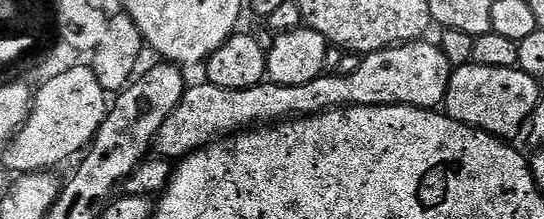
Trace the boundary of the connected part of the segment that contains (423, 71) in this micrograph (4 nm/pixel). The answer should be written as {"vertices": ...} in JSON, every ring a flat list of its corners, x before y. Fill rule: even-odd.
{"vertices":[[429,38,412,40,406,44,396,44,378,52,361,56,358,68,351,74,322,74,311,82,303,82,303,86,283,86,272,82,262,82,243,90,227,90,223,86,215,86,208,82,200,82,186,87,183,98,175,110,163,122,161,132,157,135,155,148,164,159,170,162,180,161,199,148,204,148,218,138,236,134,254,126,268,126,274,122,314,116,317,112,329,112,333,108,350,108,351,106,383,106,384,104,402,104,416,108,440,109,445,102,451,65,447,62,447,54,443,54,440,43,429,41]]}

